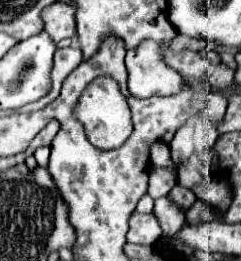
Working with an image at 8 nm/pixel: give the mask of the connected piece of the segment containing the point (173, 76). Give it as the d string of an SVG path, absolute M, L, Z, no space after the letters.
M142 42L136 50L126 52L126 68L128 90L134 98L174 96L182 90L184 78L162 62L156 42Z

